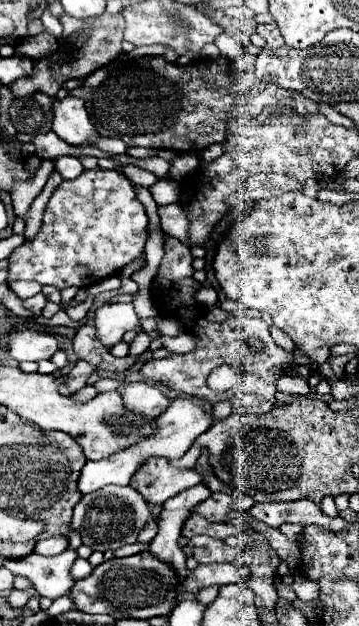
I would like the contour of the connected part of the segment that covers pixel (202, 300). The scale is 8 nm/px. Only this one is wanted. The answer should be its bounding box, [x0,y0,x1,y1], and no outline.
[195,288,217,308]

